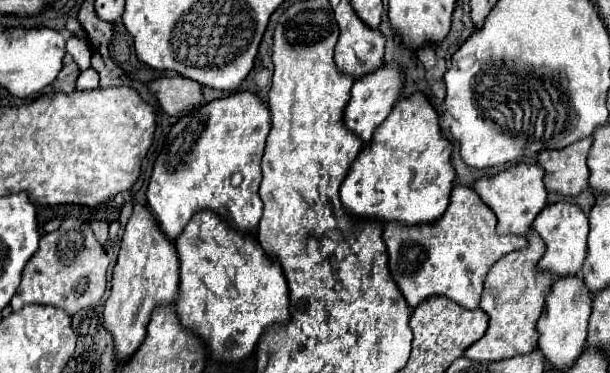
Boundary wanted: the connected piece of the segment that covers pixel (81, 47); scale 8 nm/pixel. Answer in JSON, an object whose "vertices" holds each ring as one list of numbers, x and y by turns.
{"vertices":[[73,35,73,37,67,41,67,53,73,57,73,61,77,63,79,71,85,71,85,69,91,67,91,51,89,51,87,43,81,41,79,37]]}

